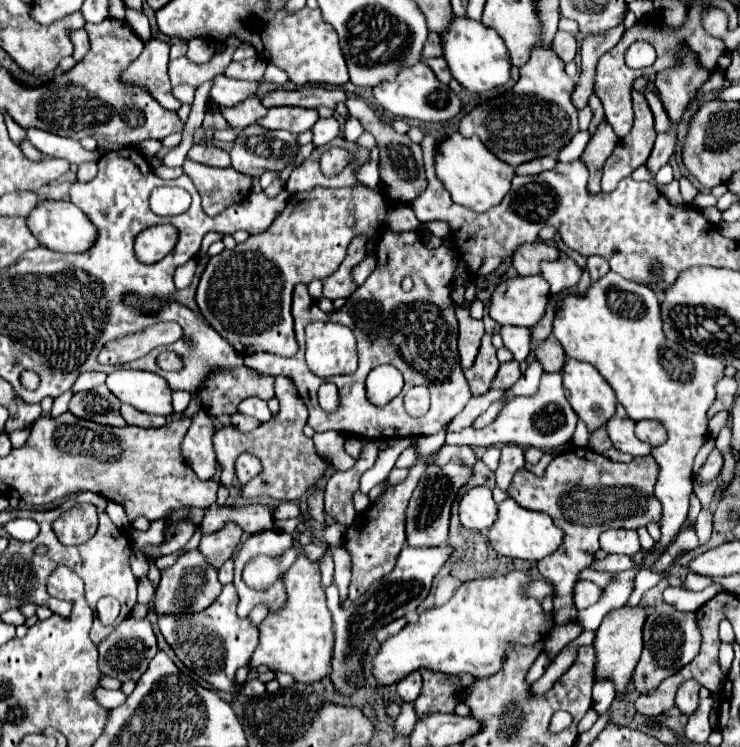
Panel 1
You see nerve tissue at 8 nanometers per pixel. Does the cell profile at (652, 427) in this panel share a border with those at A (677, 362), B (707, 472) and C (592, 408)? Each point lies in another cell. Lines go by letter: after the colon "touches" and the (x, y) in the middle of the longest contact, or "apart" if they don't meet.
A: touches (661, 424)
B: apart
C: apart

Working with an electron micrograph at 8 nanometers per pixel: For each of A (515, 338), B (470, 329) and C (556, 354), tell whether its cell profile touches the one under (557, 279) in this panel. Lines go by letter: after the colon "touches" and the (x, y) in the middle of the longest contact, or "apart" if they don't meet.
A: apart
B: apart
C: apart

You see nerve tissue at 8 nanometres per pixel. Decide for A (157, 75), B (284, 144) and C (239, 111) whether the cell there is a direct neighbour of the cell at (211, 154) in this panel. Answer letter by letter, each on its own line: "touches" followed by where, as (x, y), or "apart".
A: apart
B: touches (229, 157)
C: apart

